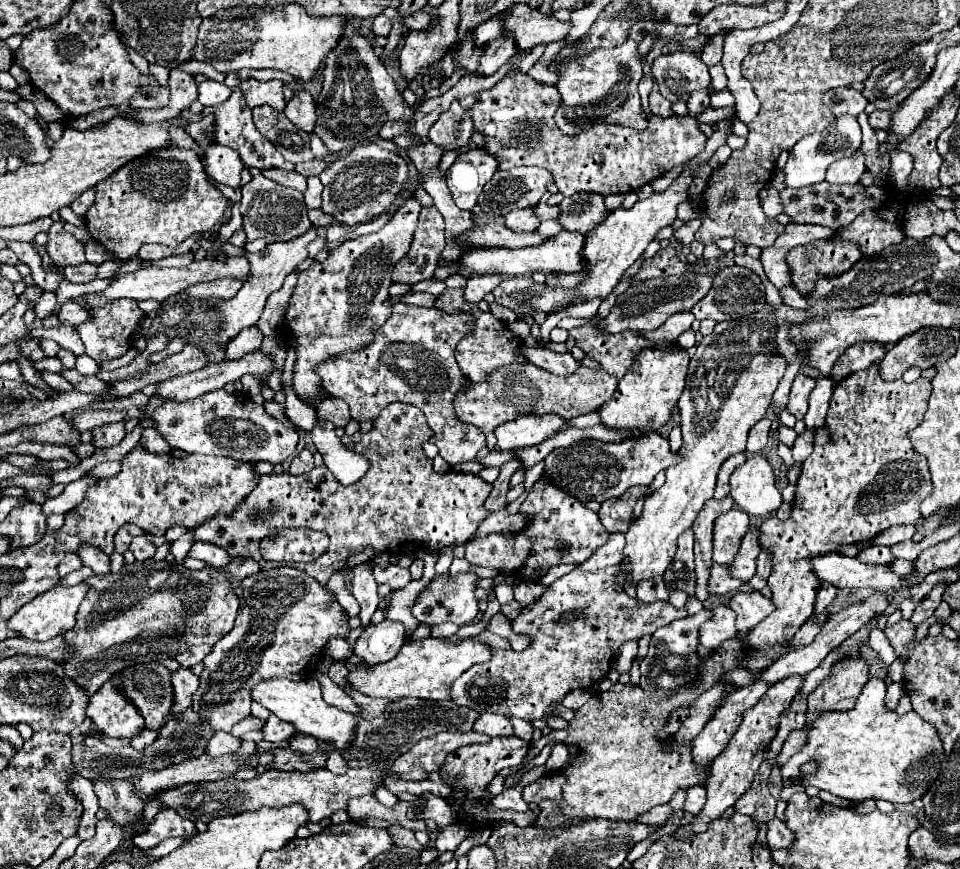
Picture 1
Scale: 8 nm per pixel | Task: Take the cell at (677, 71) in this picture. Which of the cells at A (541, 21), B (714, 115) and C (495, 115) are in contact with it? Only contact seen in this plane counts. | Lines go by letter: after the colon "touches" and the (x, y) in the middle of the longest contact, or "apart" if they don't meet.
A: apart
B: apart
C: touches (653, 80)

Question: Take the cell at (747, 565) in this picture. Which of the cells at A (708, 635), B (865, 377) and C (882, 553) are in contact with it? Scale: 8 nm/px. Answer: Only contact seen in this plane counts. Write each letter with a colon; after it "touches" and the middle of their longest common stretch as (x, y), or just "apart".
A: apart
B: touches (757, 540)
C: apart

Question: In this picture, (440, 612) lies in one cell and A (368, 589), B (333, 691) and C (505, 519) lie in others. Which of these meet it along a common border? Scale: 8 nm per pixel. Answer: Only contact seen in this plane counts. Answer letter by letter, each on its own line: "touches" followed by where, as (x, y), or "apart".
A: apart
B: apart
C: apart

